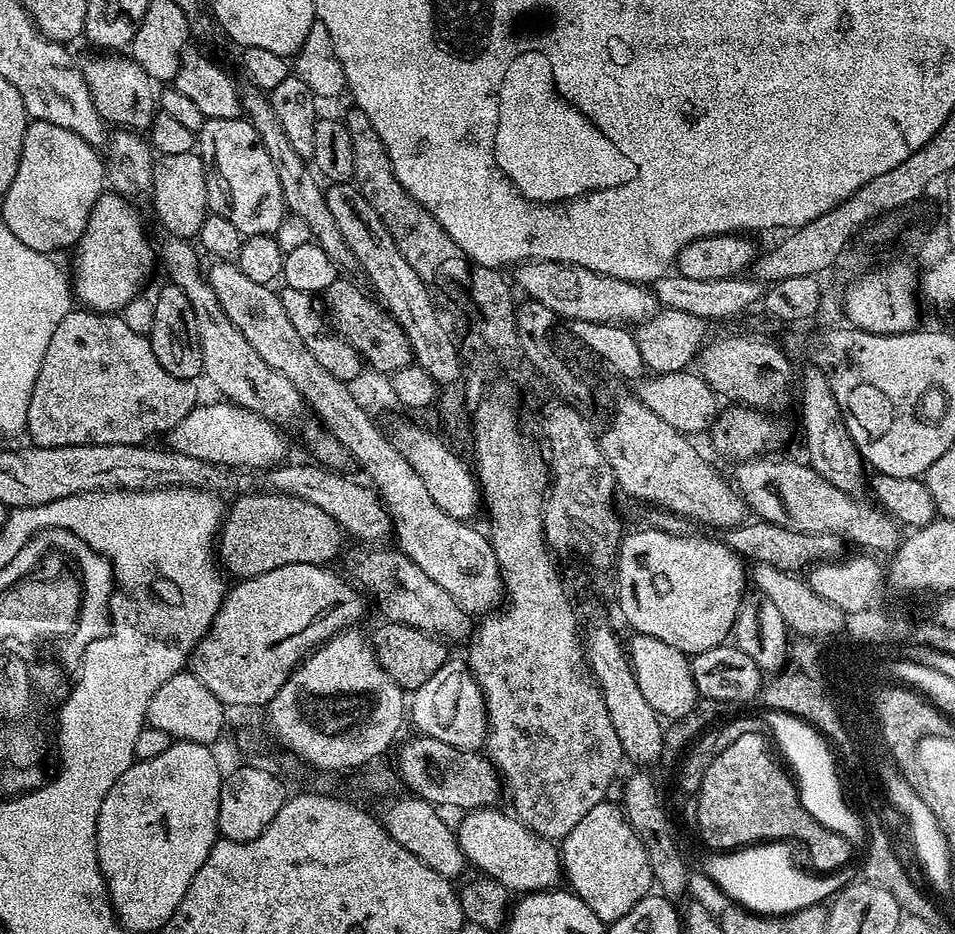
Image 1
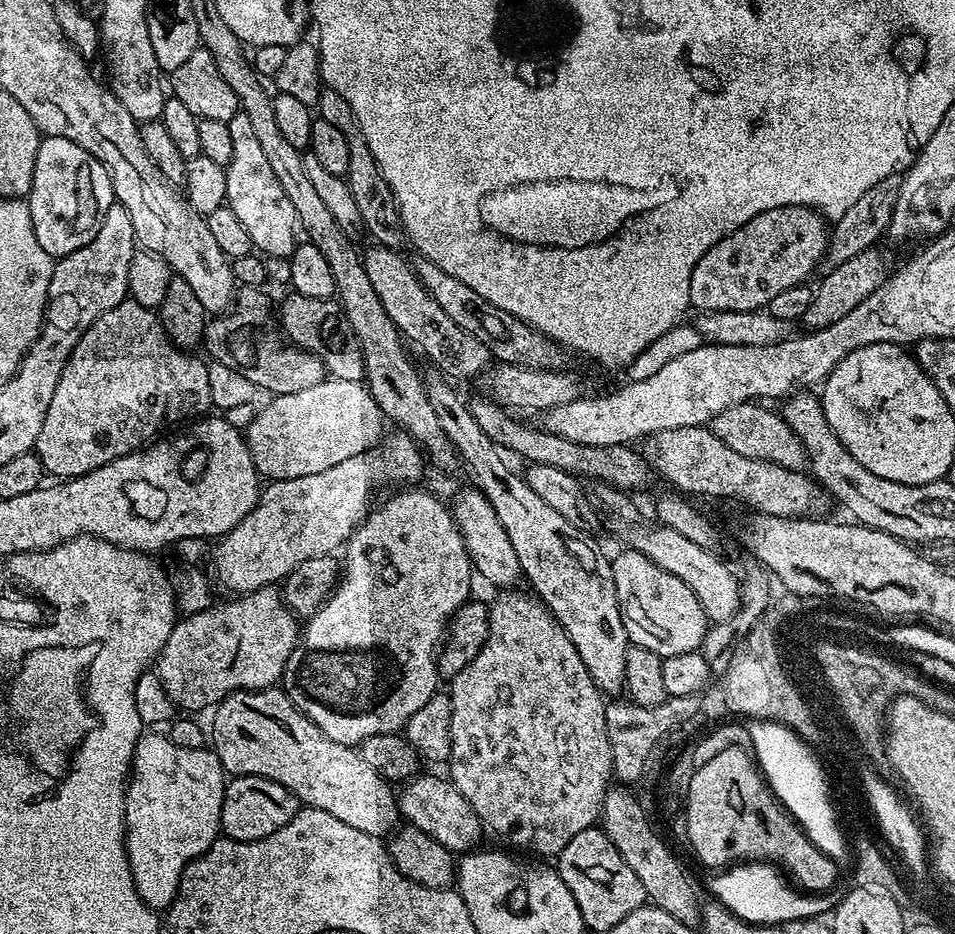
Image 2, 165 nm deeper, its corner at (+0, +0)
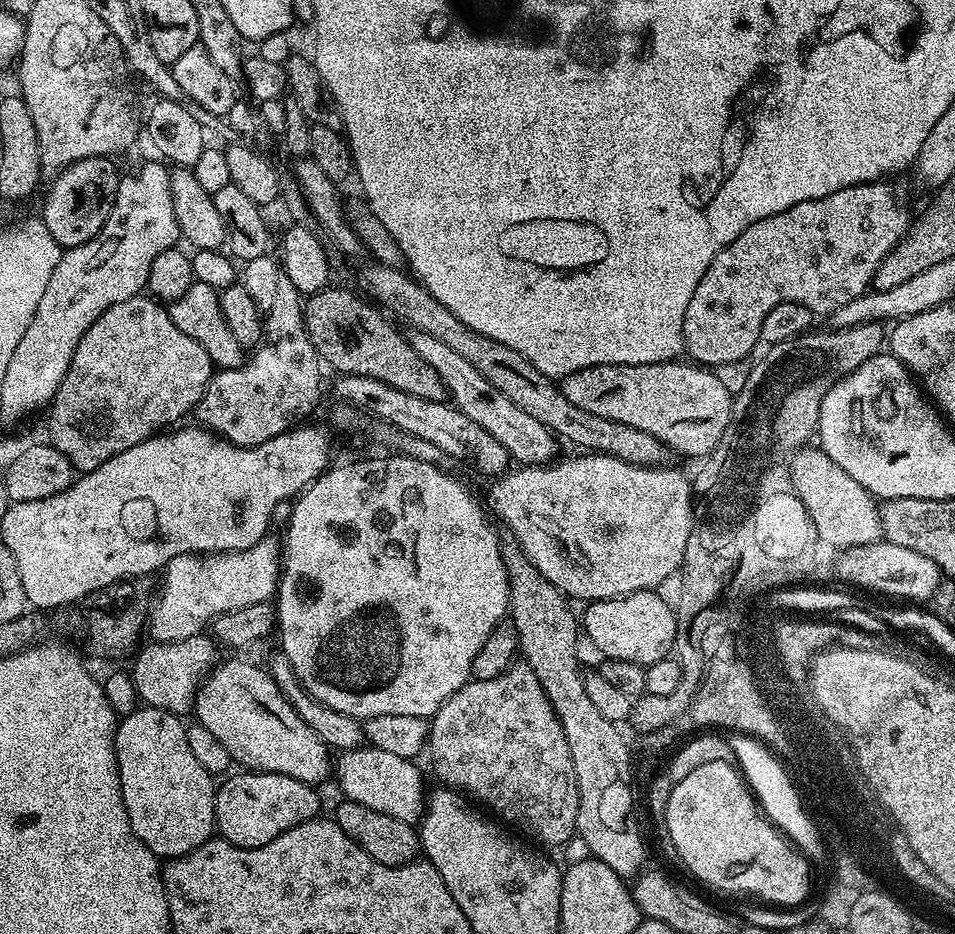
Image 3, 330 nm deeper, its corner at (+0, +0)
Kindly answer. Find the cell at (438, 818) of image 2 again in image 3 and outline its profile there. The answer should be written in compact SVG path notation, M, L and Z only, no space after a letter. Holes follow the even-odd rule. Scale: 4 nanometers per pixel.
M361 746L341 751L335 757L334 780L340 783L347 799L362 802L362 806L370 806L370 810L378 810L378 814L415 825L423 816L426 803L424 776L418 765L411 760L398 758L387 750Z

